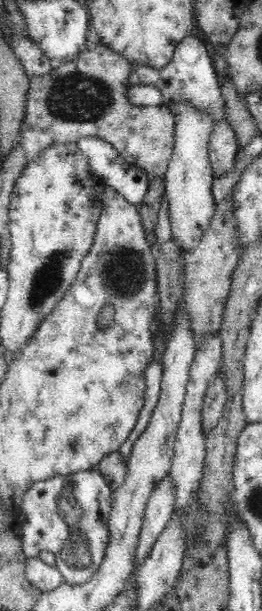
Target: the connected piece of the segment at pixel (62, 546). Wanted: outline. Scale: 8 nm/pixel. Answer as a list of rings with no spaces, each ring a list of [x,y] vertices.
[[[97,467],[79,471],[67,476],[56,476],[46,481],[36,481],[29,486],[21,500],[21,513],[25,517],[22,523],[21,542],[26,558],[39,556],[41,551],[50,551],[56,558],[56,567],[68,585],[84,585],[102,566],[109,542],[109,515],[111,512],[113,491]]]

